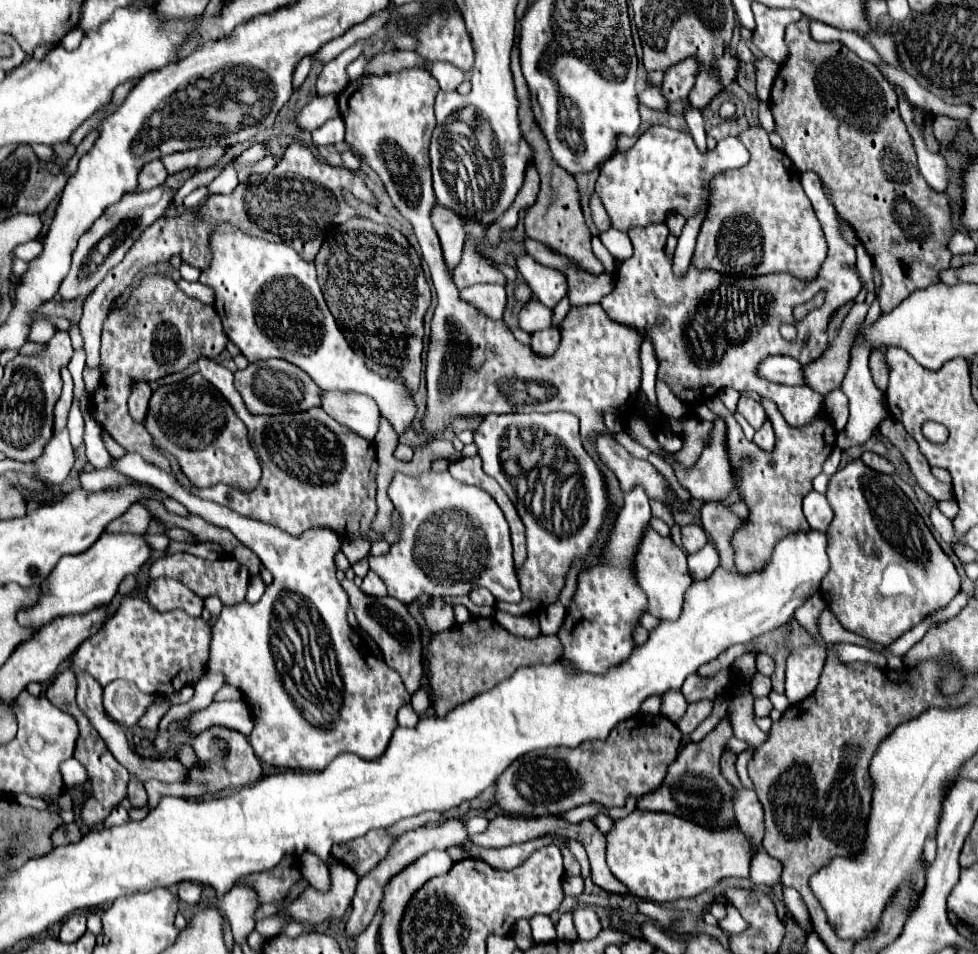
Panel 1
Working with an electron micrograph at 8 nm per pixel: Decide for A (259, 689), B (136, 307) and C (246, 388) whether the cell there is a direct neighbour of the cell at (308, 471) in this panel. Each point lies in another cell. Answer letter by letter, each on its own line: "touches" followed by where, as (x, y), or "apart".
A: touches (267, 522)
B: touches (206, 358)
C: touches (265, 413)

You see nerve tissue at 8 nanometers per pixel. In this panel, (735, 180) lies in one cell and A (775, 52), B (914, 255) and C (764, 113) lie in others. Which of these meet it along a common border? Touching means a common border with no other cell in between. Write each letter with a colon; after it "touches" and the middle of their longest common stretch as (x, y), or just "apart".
A: apart
B: touches (791, 161)
C: touches (764, 129)

